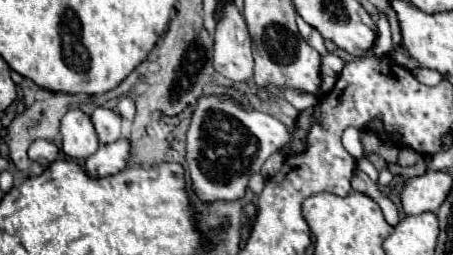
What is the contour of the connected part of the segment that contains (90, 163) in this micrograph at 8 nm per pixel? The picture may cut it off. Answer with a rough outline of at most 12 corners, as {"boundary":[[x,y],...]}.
{"boundary":[[129,141],[101,145],[85,159],[93,179],[127,167]]}

